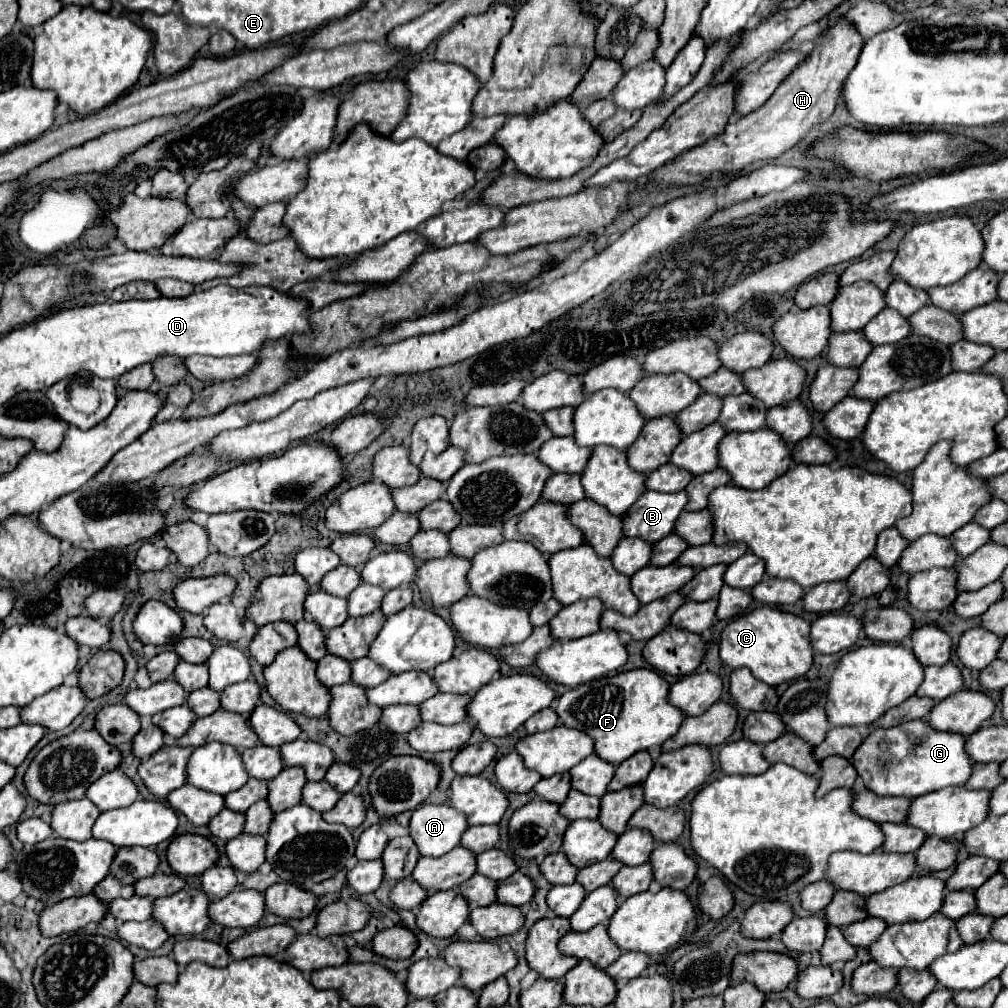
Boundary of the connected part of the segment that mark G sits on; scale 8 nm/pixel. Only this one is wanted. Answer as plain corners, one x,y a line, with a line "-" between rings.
911,720
891,730
871,732
865,746
861,746
857,752
867,752
867,758
873,758
871,752
889,752
889,762
885,764
885,768
869,766
871,762
857,760
857,770
859,776
863,776
865,786
879,796
917,798
945,786
963,786
971,776
973,766
969,754
965,752
965,736
953,732
939,732
931,728
927,720

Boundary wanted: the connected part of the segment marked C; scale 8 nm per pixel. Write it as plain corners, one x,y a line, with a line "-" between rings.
759,606
749,614
743,614
735,620
731,620
723,634
719,644
721,660
729,668
741,668
747,666
755,678
769,686
779,686
789,680
797,680
805,676
805,672
813,664
813,650
811,650
811,636
809,636
811,624
795,616
791,612
781,612
771,606

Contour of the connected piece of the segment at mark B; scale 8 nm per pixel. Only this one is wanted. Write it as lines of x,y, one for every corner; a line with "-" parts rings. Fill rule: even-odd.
645,492
625,514
625,536
637,536
647,542
657,542
669,536
675,528
675,520
689,502
687,492

